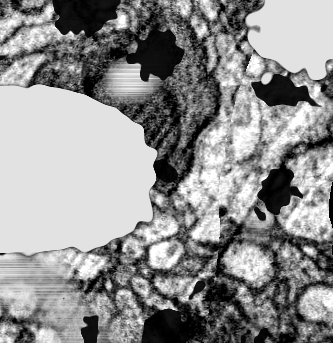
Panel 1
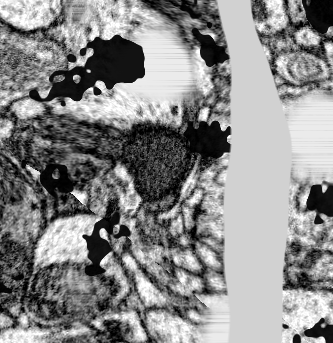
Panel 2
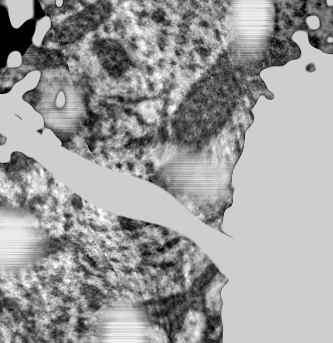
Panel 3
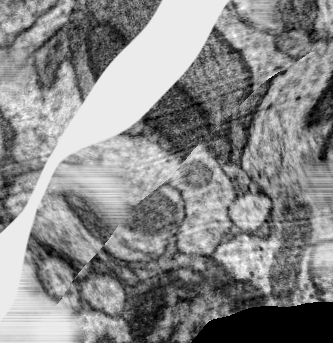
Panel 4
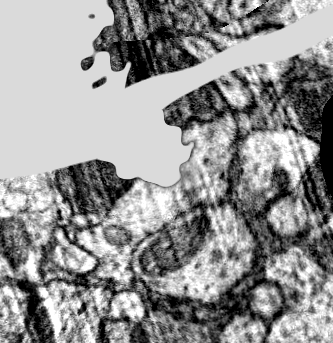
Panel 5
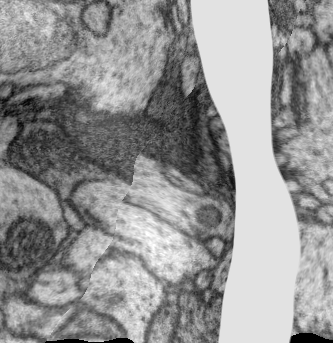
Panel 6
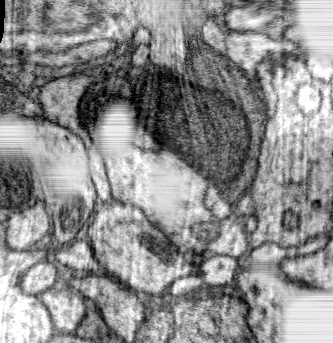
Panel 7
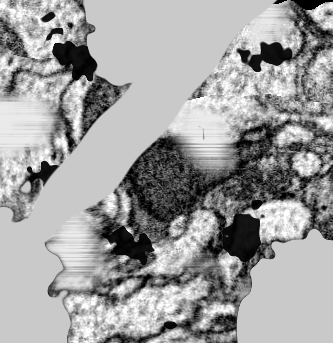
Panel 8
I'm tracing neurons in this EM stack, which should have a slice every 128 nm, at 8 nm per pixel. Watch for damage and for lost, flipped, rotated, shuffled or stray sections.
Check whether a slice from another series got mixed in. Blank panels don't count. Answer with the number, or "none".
3

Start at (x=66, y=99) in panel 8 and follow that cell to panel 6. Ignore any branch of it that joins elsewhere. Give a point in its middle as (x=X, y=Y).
(x=190, y=69)

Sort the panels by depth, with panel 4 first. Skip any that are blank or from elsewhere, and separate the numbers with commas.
4, 5, 1, 7, 6, 8, 2

